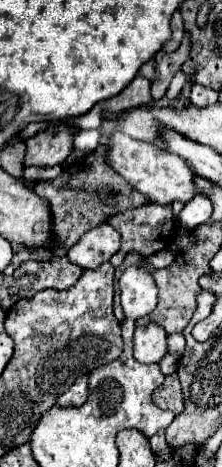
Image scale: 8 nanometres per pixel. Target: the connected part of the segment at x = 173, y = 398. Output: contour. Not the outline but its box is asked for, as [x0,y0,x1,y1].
[153,372,183,414]

